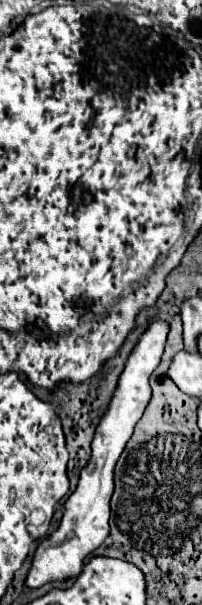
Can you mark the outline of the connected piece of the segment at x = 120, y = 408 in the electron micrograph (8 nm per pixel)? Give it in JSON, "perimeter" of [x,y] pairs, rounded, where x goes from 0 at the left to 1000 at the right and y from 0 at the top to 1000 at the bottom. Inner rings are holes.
{"perimeter":[[[762,527],[733,534],[723,547],[693,554],[683,567],[644,580],[624,607],[594,617],[574,646],[535,669],[535,679],[515,683],[515,689],[495,693],[475,706],[475,719],[455,729],[455,755],[436,769],[406,775],[376,812],[317,831],[307,864],[168,911],[158,937],[129,954],[129,967],[149,974],[218,970],[228,964],[257,964],[257,960],[327,960],[327,957],[386,954],[416,934],[416,921],[446,917],[465,907],[485,907],[515,898],[525,884],[545,881],[535,858],[545,858],[545,821],[564,812],[564,769],[634,732],[663,712],[663,702],[703,689],[752,656],[733,623],[792,600],[792,590],[822,570],[822,554],[832,554],[832,534],[802,527]]]}

